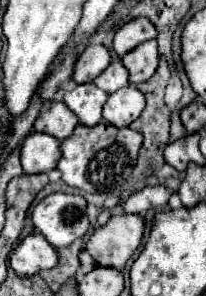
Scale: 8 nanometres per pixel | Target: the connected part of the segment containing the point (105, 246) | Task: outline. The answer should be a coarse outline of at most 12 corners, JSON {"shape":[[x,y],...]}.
{"shape":[[118,215],[92,231],[86,251],[122,269],[144,233],[140,215]]}

